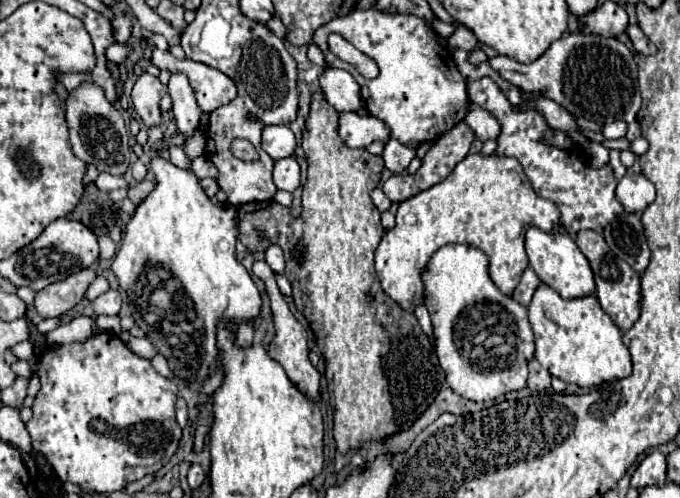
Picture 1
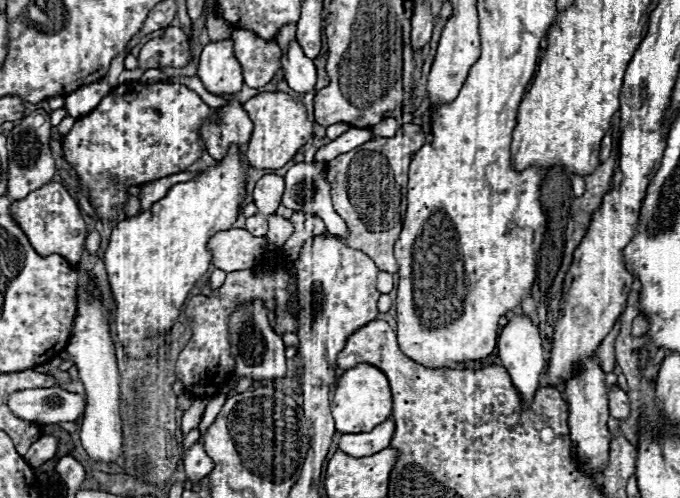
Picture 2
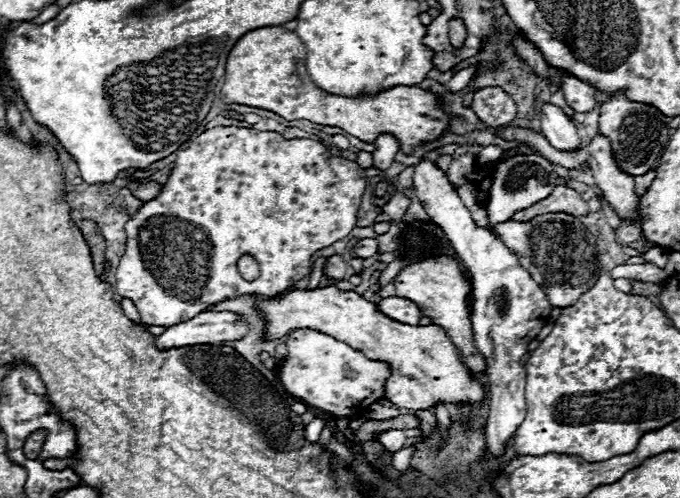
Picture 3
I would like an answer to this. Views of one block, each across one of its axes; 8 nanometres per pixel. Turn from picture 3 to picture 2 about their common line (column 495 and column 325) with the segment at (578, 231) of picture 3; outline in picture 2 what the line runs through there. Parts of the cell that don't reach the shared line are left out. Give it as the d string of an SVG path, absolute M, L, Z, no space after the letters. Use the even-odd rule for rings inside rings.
M294 212L290 222L294 224L294 234L286 240L286 244L280 250L284 250L284 254L288 254L288 260L296 260L300 254L300 246L308 238L312 238L316 234L324 234L326 226L318 216L304 214L304 212Z

